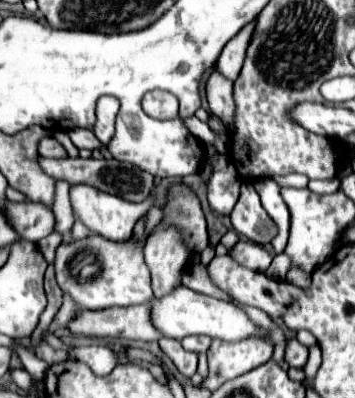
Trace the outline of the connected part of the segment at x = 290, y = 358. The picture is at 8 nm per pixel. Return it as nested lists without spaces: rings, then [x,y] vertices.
[[[296,336],[292,338],[286,338],[286,348],[284,348],[284,360],[290,364],[290,366],[296,366],[296,368],[302,368],[306,364],[306,358],[308,358],[308,348],[304,344],[300,344],[296,340]]]

